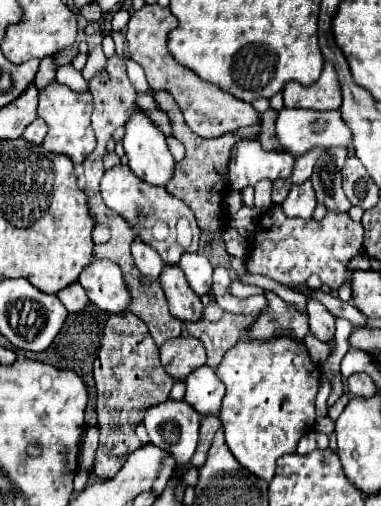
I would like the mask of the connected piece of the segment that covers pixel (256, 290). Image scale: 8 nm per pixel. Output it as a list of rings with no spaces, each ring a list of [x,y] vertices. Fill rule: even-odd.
[[[232,278],[232,282],[230,282],[230,294],[240,298],[248,298],[264,294],[264,289],[256,285],[242,284],[238,278]]]

